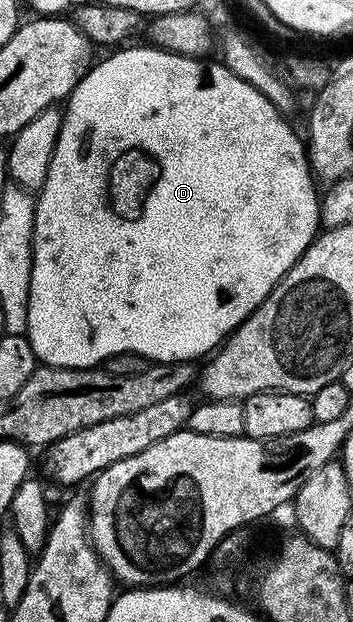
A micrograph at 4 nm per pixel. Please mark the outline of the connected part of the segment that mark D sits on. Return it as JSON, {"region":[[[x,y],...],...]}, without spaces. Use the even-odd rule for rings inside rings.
{"region":[[[152,45],[145,47],[129,47],[114,50],[105,60],[94,62],[93,66],[85,72],[84,77],[75,85],[67,102],[63,107],[61,116],[61,128],[59,137],[55,141],[55,153],[51,157],[51,169],[47,169],[47,181],[41,187],[36,196],[35,229],[33,230],[33,268],[31,269],[31,297],[27,305],[27,334],[31,341],[31,349],[35,349],[38,360],[47,367],[97,367],[104,364],[105,360],[113,355],[142,355],[153,363],[187,363],[197,361],[200,355],[208,356],[216,352],[232,335],[237,326],[247,318],[257,306],[275,289],[275,285],[281,282],[282,277],[293,268],[295,261],[310,247],[319,234],[321,221],[321,200],[319,198],[318,184],[309,165],[306,144],[293,132],[290,120],[259,93],[247,81],[235,77],[220,62],[214,61],[209,71],[204,67],[202,60],[188,55],[173,55],[170,51],[162,51]]]}

